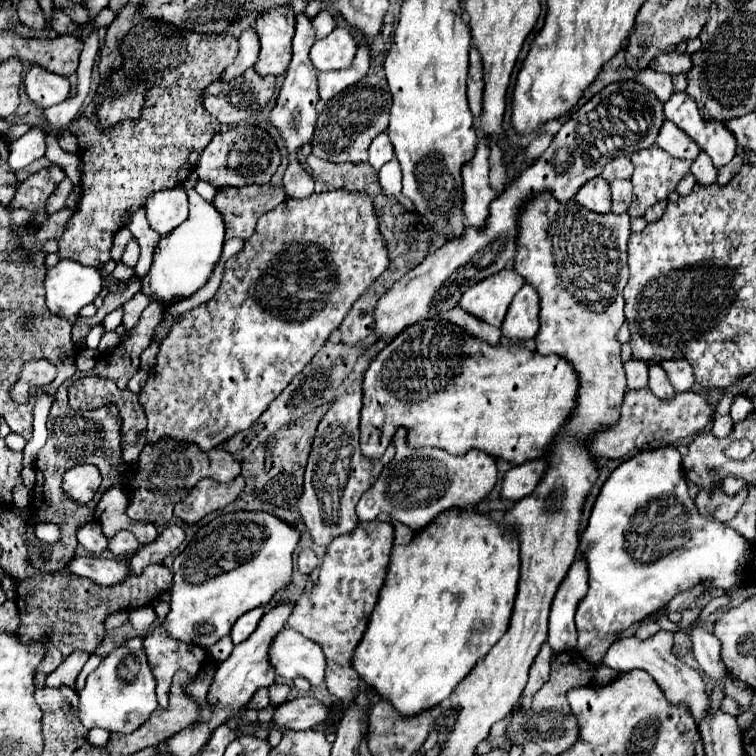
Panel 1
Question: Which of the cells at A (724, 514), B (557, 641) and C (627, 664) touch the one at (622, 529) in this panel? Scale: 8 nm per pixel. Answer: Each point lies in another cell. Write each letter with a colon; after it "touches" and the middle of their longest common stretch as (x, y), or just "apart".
A: touches (704, 516)
B: touches (582, 600)
C: touches (607, 650)

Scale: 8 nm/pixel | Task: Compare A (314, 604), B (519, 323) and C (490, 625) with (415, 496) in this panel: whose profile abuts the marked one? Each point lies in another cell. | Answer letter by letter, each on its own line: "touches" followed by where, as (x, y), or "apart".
A: touches (369, 520)
B: apart
C: touches (442, 513)

